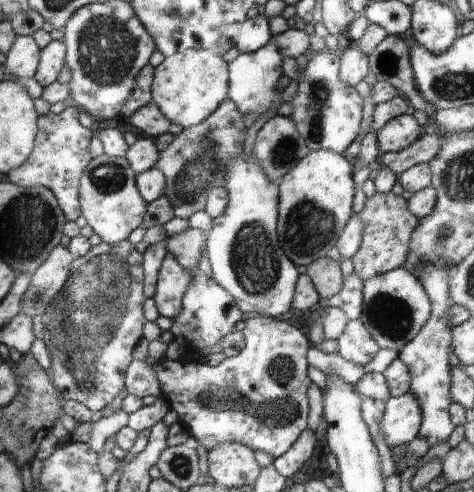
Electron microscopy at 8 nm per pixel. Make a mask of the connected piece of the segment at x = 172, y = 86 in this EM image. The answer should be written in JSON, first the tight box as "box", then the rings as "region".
{"box":[151,48,230,129],"region":[[[191,48],[162,57],[154,69],[151,95],[153,102],[159,105],[164,116],[185,129],[202,123],[208,116],[214,114],[224,98],[228,98],[229,87],[230,64],[226,64],[216,53]]]}

